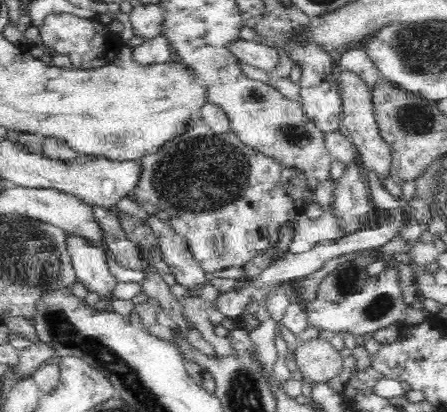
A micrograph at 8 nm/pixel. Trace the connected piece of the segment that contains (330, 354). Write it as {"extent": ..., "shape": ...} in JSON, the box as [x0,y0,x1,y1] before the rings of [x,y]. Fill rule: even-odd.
{"extent":[295,337,344,384],"shape":[[[305,337],[297,345],[295,362],[298,366],[300,378],[309,378],[313,384],[329,383],[333,382],[335,376],[343,372],[344,357],[327,339]]]}

